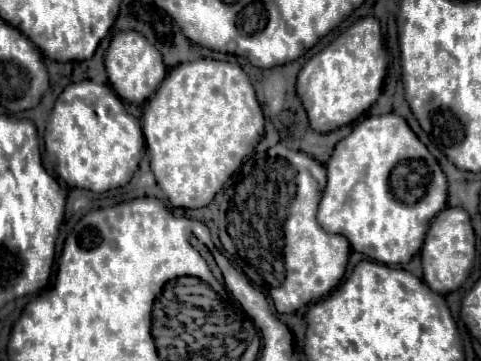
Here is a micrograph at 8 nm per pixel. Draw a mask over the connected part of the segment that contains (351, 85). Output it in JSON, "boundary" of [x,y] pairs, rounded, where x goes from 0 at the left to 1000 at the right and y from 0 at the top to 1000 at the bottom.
{"boundary":[[[763,44],[717,83],[688,139],[647,161],[622,199],[617,266],[638,305],[655,366],[688,366],[742,332],[794,258],[805,194],[805,144],[784,50]]]}

